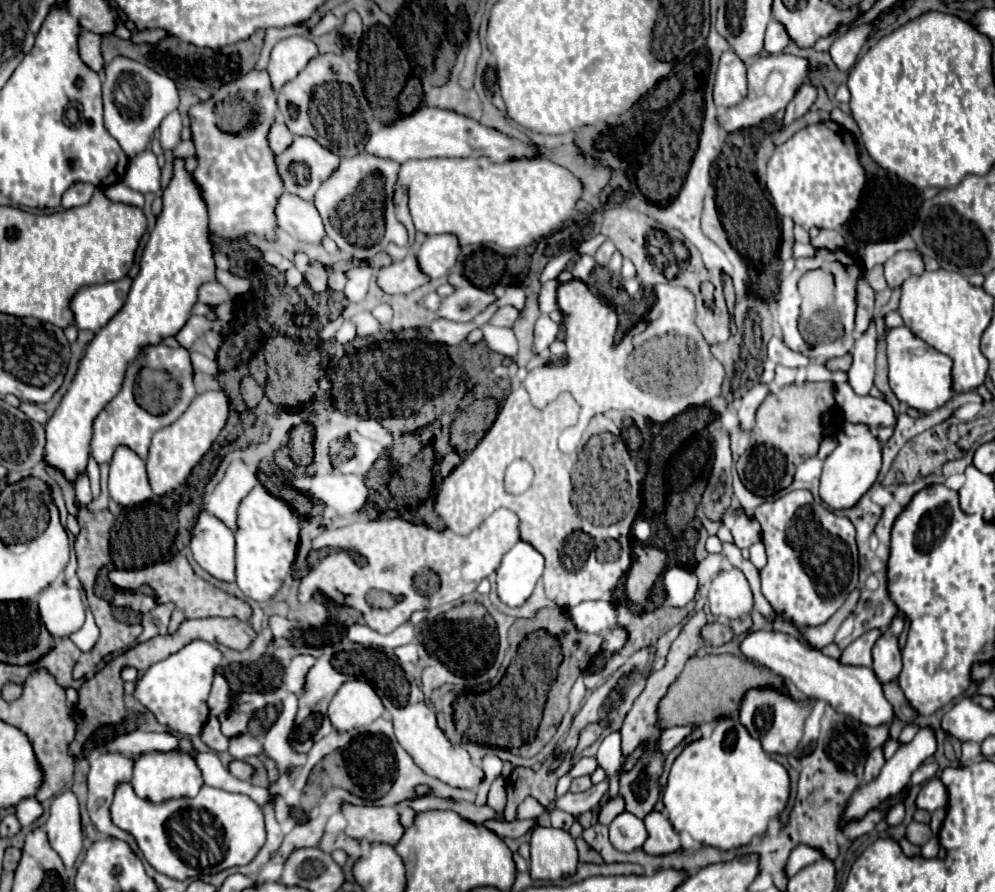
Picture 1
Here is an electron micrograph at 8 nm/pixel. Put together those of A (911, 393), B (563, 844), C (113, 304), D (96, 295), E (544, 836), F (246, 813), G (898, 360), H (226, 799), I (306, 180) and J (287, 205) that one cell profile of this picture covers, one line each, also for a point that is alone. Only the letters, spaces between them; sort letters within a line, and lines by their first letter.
A G
B E
C D
F H
I
J

